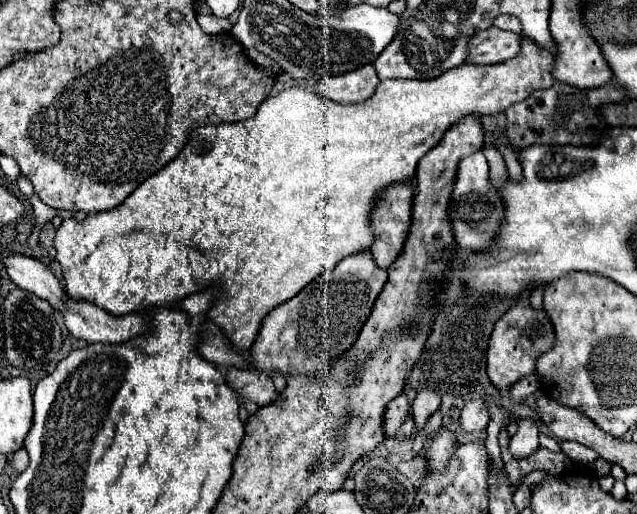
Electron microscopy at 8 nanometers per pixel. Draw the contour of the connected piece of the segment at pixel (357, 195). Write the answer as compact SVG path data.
M523 38L521 52L503 64L491 64L491 66L479 66L479 64L461 64L453 70L447 70L445 74L433 78L433 80L381 80L375 94L359 104L337 104L321 98L319 94L313 94L311 90L303 88L285 88L261 102L257 108L257 114L249 120L231 122L231 124L217 124L217 126L201 126L195 128L189 134L189 142L179 152L175 160L171 160L165 168L161 168L157 174L149 176L121 206L107 212L89 214L81 224L75 220L63 220L55 234L55 248L57 248L57 260L63 266L63 280L65 280L65 292L71 298L85 298L87 302L97 304L99 308L107 310L113 316L123 316L141 308L153 308L153 306L169 306L169 302L177 302L193 292L201 292L209 288L211 282L217 282L221 286L221 294L217 296L217 302L209 310L209 318L221 326L231 340L233 346L237 346L239 352L245 352L255 342L263 318L285 300L291 300L297 292L301 292L311 280L315 280L319 274L331 270L337 266L339 260L343 260L349 254L361 252L365 248L371 248L373 244L373 226L369 222L369 212L373 212L373 206L377 204L377 198L381 196L381 190L385 190L389 184L395 186L399 182L413 184L415 182L415 170L417 162L425 152L429 152L437 142L443 138L443 134L457 124L465 116L495 116L499 112L505 112L509 106L513 106L519 100L525 100L529 94L533 94L539 88L553 86L551 70L553 70L555 58L551 52L541 50L531 42L529 38Z

